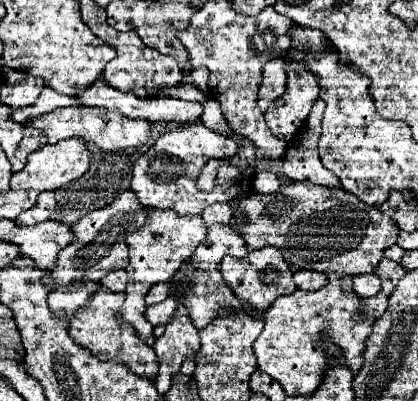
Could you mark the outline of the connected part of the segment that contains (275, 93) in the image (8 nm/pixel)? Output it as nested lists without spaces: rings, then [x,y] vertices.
[[[281,57],[269,61],[263,67],[263,81],[259,85],[259,99],[257,107],[265,113],[273,103],[283,95],[283,63]]]

